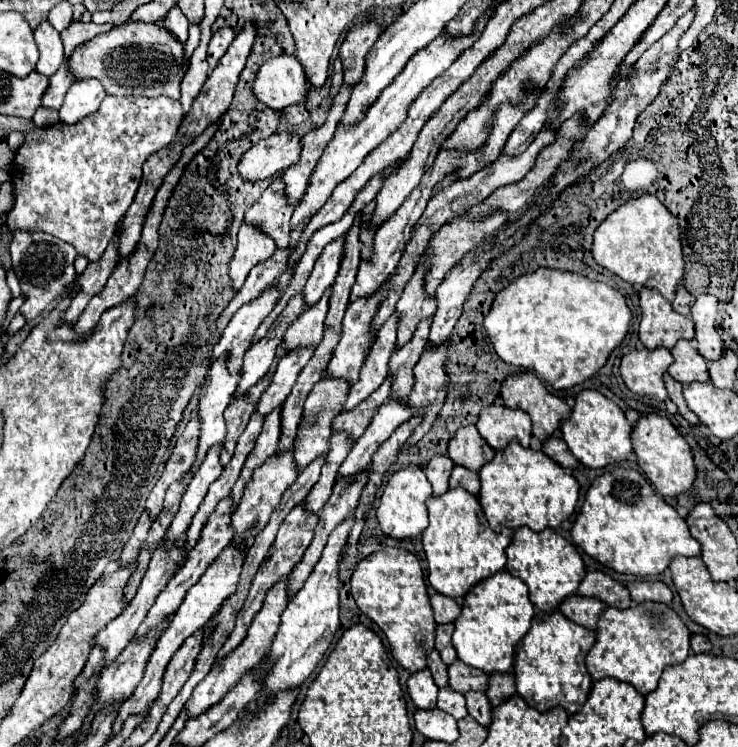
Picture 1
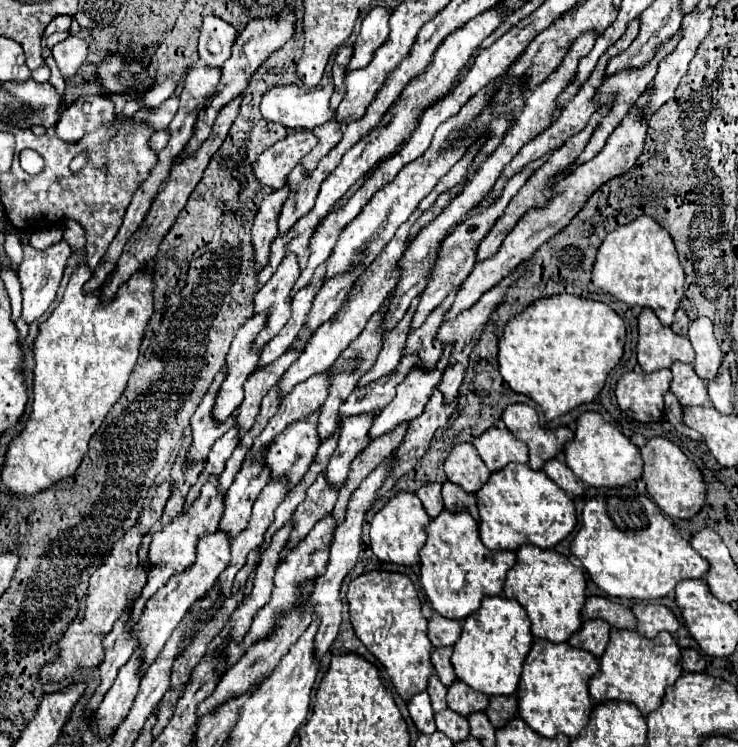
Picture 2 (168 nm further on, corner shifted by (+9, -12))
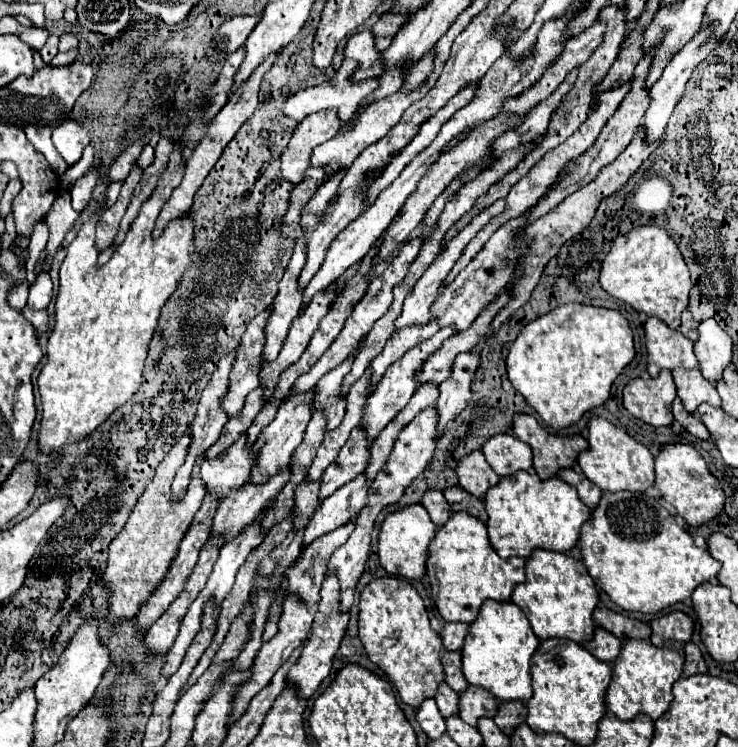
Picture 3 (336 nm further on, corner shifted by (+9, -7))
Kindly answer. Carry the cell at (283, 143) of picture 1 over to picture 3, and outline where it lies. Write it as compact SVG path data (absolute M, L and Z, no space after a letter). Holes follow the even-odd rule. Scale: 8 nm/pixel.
M320 111L302 119L280 155L282 177L290 183L298 183L298 179L302 179L304 171L310 167L312 149L332 139L340 125L342 121L334 115L334 111Z

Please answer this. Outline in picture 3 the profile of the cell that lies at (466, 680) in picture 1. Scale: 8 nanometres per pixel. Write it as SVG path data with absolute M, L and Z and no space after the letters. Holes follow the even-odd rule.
M468 685L466 691L460 693L458 717L462 717L472 727L476 727L476 721L480 717L494 717L496 709L498 709L498 699L494 699L494 695L490 695L490 691L482 687Z

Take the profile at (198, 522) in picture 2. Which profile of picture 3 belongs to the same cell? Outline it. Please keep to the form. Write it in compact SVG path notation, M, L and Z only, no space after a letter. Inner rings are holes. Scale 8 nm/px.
M246 435L220 457L202 461L200 477L206 483L208 495L218 501L222 501L232 489L240 489L250 477L250 449L246 447Z

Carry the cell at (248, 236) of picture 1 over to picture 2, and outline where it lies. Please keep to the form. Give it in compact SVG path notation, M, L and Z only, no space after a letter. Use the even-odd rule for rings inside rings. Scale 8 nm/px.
M284 186L282 190L274 190L266 200L262 202L254 226L252 226L252 240L256 248L256 268L262 270L268 264L270 258L270 244L278 236L278 212L282 210L282 204L286 202L288 188Z

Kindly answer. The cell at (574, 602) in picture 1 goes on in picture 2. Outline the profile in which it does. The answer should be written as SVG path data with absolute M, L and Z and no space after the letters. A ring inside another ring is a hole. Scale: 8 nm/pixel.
M586 620L580 632L576 632L568 642L600 658L602 652L606 650L608 640L610 640L610 624L606 624L604 620Z

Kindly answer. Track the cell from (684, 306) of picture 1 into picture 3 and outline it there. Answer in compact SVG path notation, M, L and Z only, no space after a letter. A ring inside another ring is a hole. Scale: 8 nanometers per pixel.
M684 311L684 313L682 313L682 325L680 325L678 331L680 331L682 335L690 337L692 341L696 341L696 339L698 339L698 331L696 331L696 327L698 327L698 323L694 321L692 313L690 313L690 311Z

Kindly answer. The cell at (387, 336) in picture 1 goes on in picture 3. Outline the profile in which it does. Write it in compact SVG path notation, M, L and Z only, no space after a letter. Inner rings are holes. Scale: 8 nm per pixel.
M498 199L498 203L494 203L494 205L490 205L486 211L482 211L482 215L476 215L474 217L474 221L466 227L466 229L462 229L450 243L448 243L448 247L446 247L446 251L444 253L440 253L436 259L434 259L434 263L426 269L426 273L418 279L418 283L414 285L414 289L410 291L410 295L404 299L404 305L402 305L402 313L400 313L400 317L396 319L396 323L394 323L394 333L398 333L400 329L404 329L404 327L408 327L408 325L426 325L428 321L430 321L430 303L434 303L434 299L436 299L436 295L440 293L438 291L438 287L442 285L442 279L448 275L448 271L454 267L454 263L458 261L458 255L462 253L462 247L466 247L466 243L490 221L490 217L494 217L494 215L498 215L498 211L502 211L502 207L504 207L504 203L502 203L502 199Z

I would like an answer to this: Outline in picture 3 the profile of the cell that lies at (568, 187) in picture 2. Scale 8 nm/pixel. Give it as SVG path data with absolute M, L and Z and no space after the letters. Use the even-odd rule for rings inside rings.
M702 29L698 35L694 35L694 39L692 39L690 43L686 43L686 47L682 47L682 51L678 51L678 53L674 55L674 59L666 65L662 77L654 83L654 87L652 87L652 91L650 91L650 103L648 103L648 109L646 109L646 113L644 113L644 123L642 123L642 131L646 133L646 135L644 135L644 141L646 141L646 143L654 143L654 141L658 141L658 139L662 137L664 127L666 127L666 123L668 123L668 117L670 117L674 105L678 103L678 99L680 99L680 95L682 95L682 91L684 91L684 85L686 85L686 81L690 79L694 67L696 67L702 59L706 59L706 55L720 43L720 39L718 39L718 41L714 41L714 43L704 45L706 39L708 39L708 35L710 35L710 29Z

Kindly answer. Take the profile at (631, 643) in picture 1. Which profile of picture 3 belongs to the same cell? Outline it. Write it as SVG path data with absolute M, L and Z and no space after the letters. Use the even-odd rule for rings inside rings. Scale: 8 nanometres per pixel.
M622 639L622 649L614 661L612 681L606 689L606 711L614 713L618 719L634 719L638 713L644 713L652 719L658 719L672 703L672 685L682 677L684 657L670 643L656 647L642 639Z

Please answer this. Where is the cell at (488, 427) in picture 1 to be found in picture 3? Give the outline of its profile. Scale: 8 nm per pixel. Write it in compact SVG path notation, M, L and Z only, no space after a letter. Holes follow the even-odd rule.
M500 433L482 445L482 453L496 475L506 477L520 469L528 471L532 467L532 449L528 443L518 441L512 433Z

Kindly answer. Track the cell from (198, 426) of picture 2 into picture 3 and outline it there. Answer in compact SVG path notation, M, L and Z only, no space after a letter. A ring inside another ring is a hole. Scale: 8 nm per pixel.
M258 313L246 333L242 335L242 341L236 349L236 359L232 363L232 371L228 377L228 391L222 399L222 411L228 415L228 419L238 417L242 413L242 403L246 395L254 389L258 389L258 351L262 351L262 323L266 321L266 313Z

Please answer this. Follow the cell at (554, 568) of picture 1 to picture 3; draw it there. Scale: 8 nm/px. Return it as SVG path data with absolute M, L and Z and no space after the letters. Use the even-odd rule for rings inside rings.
M546 549L532 551L532 555L526 559L526 581L514 587L512 603L526 613L538 639L560 637L582 643L590 639L596 629L592 619L592 611L598 605L596 585L586 571L586 565L566 553Z

